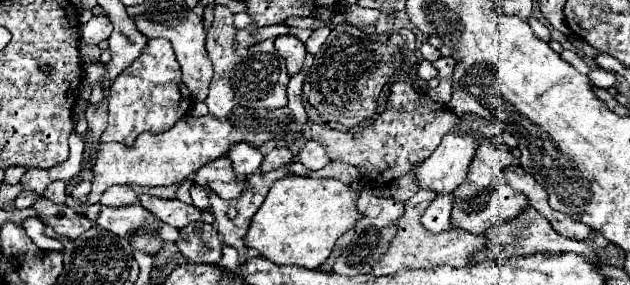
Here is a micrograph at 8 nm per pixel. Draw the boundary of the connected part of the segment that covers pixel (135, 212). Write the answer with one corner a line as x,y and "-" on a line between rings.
140,204
122,206
122,208
104,208
100,210
100,216
96,218
96,224
102,230
114,232
116,236
130,236
134,230
140,230
144,226
162,228
162,222
158,222
146,208

